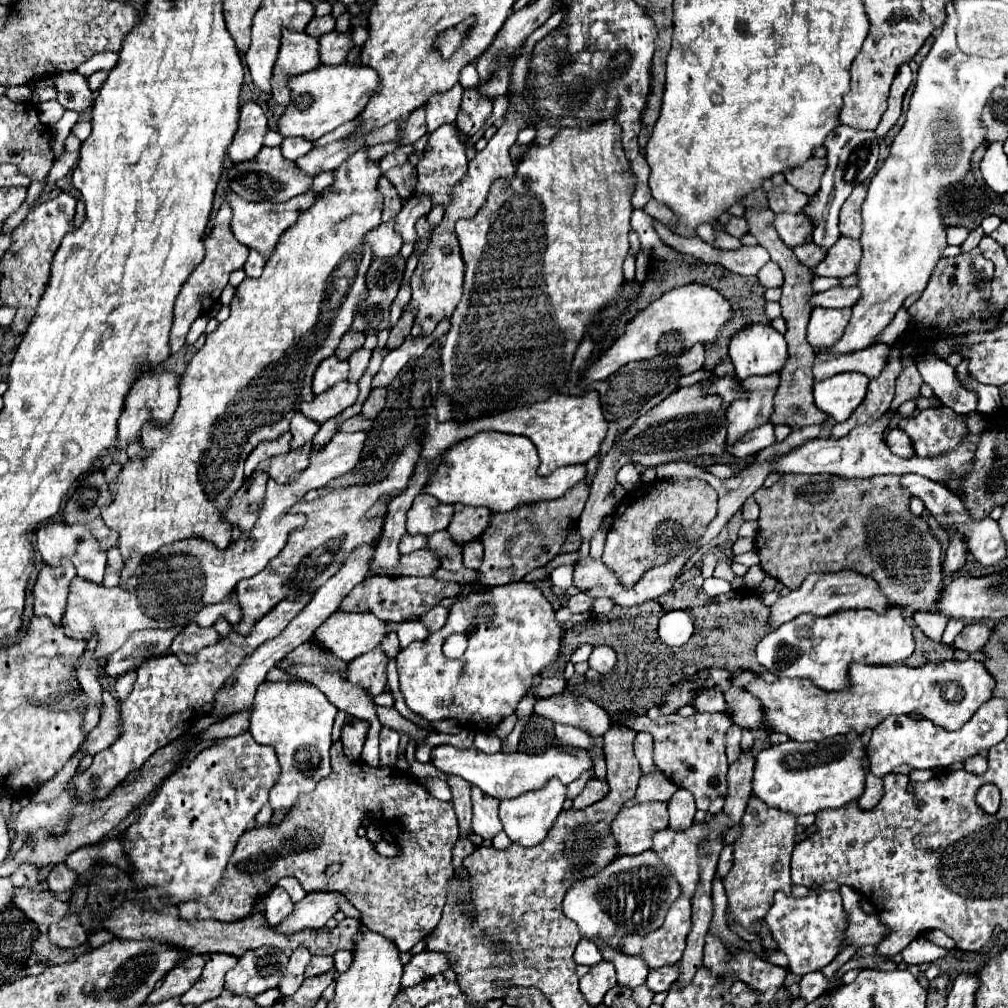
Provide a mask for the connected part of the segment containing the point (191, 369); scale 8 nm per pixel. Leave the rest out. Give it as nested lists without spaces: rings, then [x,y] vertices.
[[[360,148],[358,152],[354,152],[348,160],[344,160],[336,170],[334,170],[334,182],[322,190],[316,198],[316,202],[306,210],[302,212],[302,216],[298,218],[298,222],[294,226],[290,226],[278,240],[272,256],[268,258],[266,266],[264,266],[264,272],[260,278],[244,278],[244,282],[236,288],[236,294],[232,298],[232,304],[230,304],[230,316],[228,320],[220,322],[220,326],[208,334],[206,338],[206,344],[196,352],[196,356],[190,360],[190,364],[186,366],[186,372],[184,376],[180,378],[180,404],[172,416],[172,420],[164,426],[154,426],[154,424],[144,424],[142,432],[140,432],[140,444],[142,444],[142,450],[138,456],[130,458],[124,468],[120,470],[120,474],[116,476],[116,480],[112,480],[112,488],[116,488],[116,498],[110,506],[102,508],[102,518],[106,522],[108,528],[116,528],[120,532],[120,538],[118,538],[118,548],[120,548],[120,554],[124,560],[128,560],[130,552],[136,550],[140,554],[154,554],[160,546],[164,544],[172,544],[174,540],[184,540],[184,538],[204,538],[204,540],[212,540],[220,550],[226,548],[228,542],[232,542],[232,524],[226,520],[224,512],[226,512],[226,506],[228,506],[228,498],[240,488],[240,484],[244,482],[244,460],[248,458],[248,454],[264,440],[276,440],[280,434],[284,434],[290,426],[290,418],[296,414],[296,410],[300,408],[300,404],[304,400],[312,400],[314,394],[312,394],[312,376],[314,376],[314,370],[318,368],[320,360],[328,358],[330,354],[334,354],[334,350],[338,348],[340,344],[340,338],[344,336],[346,330],[350,330],[352,326],[352,320],[354,320],[354,314],[360,306],[360,302],[368,296],[368,288],[366,288],[366,272],[374,260],[374,254],[372,254],[372,248],[364,244],[364,236],[366,232],[370,232],[372,228],[378,226],[378,214],[374,214],[378,208],[380,208],[380,202],[382,202],[382,196],[378,194],[378,180],[380,180],[382,172],[380,172],[380,166],[378,166],[378,160],[370,160],[366,150]]]

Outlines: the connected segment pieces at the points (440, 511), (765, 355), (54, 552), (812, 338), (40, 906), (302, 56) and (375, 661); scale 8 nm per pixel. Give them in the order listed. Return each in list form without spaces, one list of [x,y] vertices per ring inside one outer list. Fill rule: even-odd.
[[[418,494],[408,510],[406,528],[410,534],[424,534],[430,536],[434,532],[446,530],[452,520],[454,508],[448,504],[440,504],[430,494]]]
[[[750,324],[742,330],[738,330],[732,336],[730,342],[730,358],[736,366],[736,376],[740,380],[746,380],[748,376],[754,374],[772,374],[772,372],[780,372],[786,364],[786,340],[780,332],[776,332],[770,324]]]
[[[46,522],[44,526],[38,528],[36,540],[38,540],[38,550],[40,550],[46,564],[60,564],[62,558],[68,558],[74,564],[74,568],[78,570],[80,578],[86,578],[96,584],[102,582],[102,574],[106,568],[106,552],[98,546],[96,536],[88,528],[84,528],[82,524]]]
[[[816,306],[810,316],[808,324],[808,342],[812,348],[828,348],[840,340],[844,334],[844,328],[850,320],[852,310],[842,308],[842,310],[832,310],[832,308],[822,308]]]
[[[20,888],[14,896],[14,906],[18,906],[36,924],[60,922],[68,912],[70,904],[58,900],[50,890],[42,888]]]
[[[282,30],[282,44],[278,52],[278,60],[272,72],[272,96],[278,104],[288,106],[290,92],[286,88],[292,76],[310,72],[320,66],[318,58],[318,40],[308,36],[306,32]]]
[[[378,646],[348,664],[348,680],[364,686],[372,696],[378,696],[386,688],[386,666],[390,658]]]

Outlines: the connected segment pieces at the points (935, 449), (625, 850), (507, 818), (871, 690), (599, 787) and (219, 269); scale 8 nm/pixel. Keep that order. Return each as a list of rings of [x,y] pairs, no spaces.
[[[940,406],[922,410],[918,416],[902,418],[902,428],[914,444],[918,456],[938,456],[940,452],[956,448],[966,432],[966,418],[954,410]]]
[[[644,802],[622,808],[612,822],[620,854],[640,854],[652,846],[654,832],[668,828],[668,802]]]
[[[548,780],[546,788],[526,792],[524,796],[518,796],[518,798],[502,800],[500,802],[500,820],[502,820],[504,832],[508,834],[508,838],[514,844],[520,844],[520,846],[540,844],[546,838],[548,830],[552,828],[556,816],[562,812],[564,800],[566,800],[566,786],[560,780]]]
[[[948,660],[940,664],[926,664],[920,668],[898,666],[864,666],[854,664],[848,670],[850,684],[844,690],[826,692],[816,688],[808,678],[778,678],[776,682],[754,680],[744,686],[760,700],[764,712],[764,726],[768,732],[788,734],[796,742],[820,742],[828,736],[848,732],[854,728],[862,734],[866,728],[878,726],[890,714],[922,714],[944,730],[962,728],[974,712],[992,698],[994,680],[982,662],[976,660]]]
[[[594,778],[594,780],[590,780],[590,782],[586,784],[586,788],[582,790],[582,794],[574,798],[574,808],[576,808],[576,810],[586,808],[586,806],[602,800],[608,792],[610,792],[608,784],[602,782],[602,780],[598,780],[598,778]]]
[[[224,200],[222,206],[220,206],[220,210],[218,210],[218,214],[216,214],[212,232],[210,232],[208,240],[204,240],[206,256],[204,256],[202,264],[190,274],[190,278],[186,280],[186,284],[182,286],[182,290],[178,294],[178,300],[176,300],[176,306],[174,306],[174,319],[169,337],[171,354],[176,354],[184,346],[186,334],[188,334],[192,322],[198,316],[208,314],[210,308],[218,302],[224,286],[228,284],[230,272],[242,268],[244,262],[246,262],[246,258],[248,258],[248,250],[250,248],[234,238],[234,234],[230,230],[230,218],[232,218],[232,210],[230,210],[230,204]]]

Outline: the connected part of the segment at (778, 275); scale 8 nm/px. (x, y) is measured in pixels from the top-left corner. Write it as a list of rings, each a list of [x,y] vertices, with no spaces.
[[[768,262],[760,272],[758,272],[760,284],[766,288],[780,288],[784,284],[784,274],[776,262]]]

